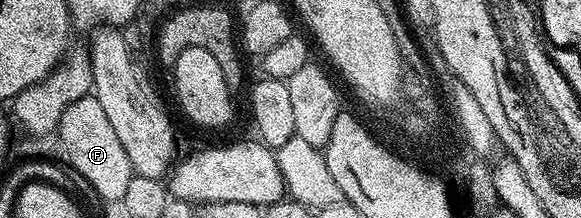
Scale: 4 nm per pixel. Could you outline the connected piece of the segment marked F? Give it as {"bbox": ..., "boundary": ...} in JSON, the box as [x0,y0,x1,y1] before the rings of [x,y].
{"bbox":[58,95,134,202],"boundary":[[[94,95],[78,99],[66,111],[62,111],[58,138],[60,149],[68,160],[67,168],[77,178],[81,177],[104,201],[123,202],[126,187],[134,176],[130,159],[126,159],[126,150],[118,139],[110,119],[102,112],[102,103]]]}

